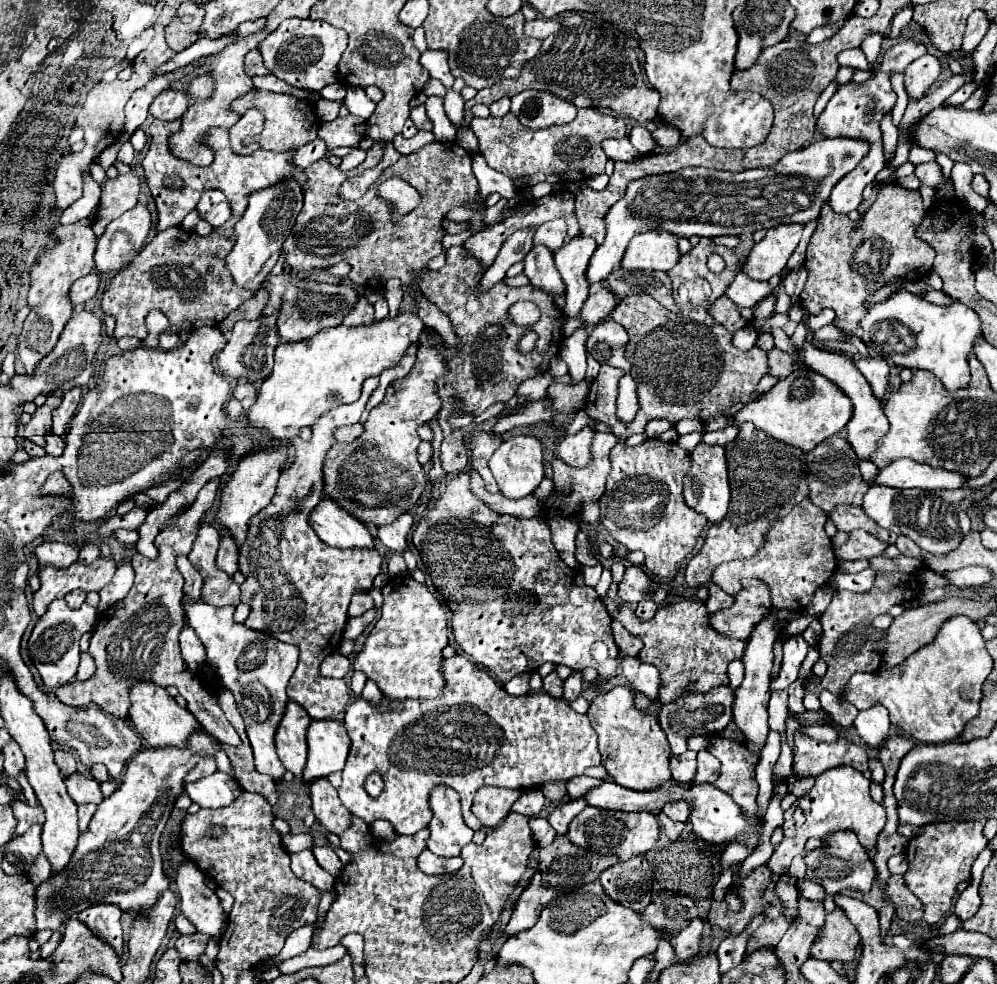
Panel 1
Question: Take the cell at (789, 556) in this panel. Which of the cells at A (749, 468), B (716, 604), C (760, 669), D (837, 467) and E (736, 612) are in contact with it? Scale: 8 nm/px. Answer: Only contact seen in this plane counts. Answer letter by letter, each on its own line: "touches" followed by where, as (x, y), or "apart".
A: touches (762, 544)
B: touches (721, 588)
C: touches (784, 608)
D: touches (817, 505)
E: touches (757, 579)

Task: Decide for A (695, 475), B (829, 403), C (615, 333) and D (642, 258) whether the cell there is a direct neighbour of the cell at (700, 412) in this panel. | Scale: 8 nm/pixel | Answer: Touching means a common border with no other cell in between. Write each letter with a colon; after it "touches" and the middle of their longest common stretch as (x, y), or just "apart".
A: apart
B: touches (744, 406)
C: touches (627, 341)
D: touches (675, 263)

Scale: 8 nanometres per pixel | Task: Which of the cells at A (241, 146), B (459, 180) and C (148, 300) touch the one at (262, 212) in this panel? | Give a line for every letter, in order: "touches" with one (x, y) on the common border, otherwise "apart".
A: apart
B: touches (294, 222)
C: touches (233, 279)

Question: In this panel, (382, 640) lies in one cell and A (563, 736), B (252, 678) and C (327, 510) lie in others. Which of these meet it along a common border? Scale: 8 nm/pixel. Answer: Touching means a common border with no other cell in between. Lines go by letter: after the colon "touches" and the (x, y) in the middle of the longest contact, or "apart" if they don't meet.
A: touches (424, 699)
B: apart
C: apart

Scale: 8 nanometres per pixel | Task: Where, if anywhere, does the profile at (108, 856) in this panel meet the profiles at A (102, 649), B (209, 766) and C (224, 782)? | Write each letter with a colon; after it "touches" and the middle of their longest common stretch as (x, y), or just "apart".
A: touches (212, 735)
B: touches (197, 763)
C: touches (223, 772)

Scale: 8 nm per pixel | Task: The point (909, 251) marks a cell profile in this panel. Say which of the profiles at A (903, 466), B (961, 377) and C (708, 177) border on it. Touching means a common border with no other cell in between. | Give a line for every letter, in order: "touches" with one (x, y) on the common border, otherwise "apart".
A: apart
B: touches (861, 320)
C: touches (820, 208)

